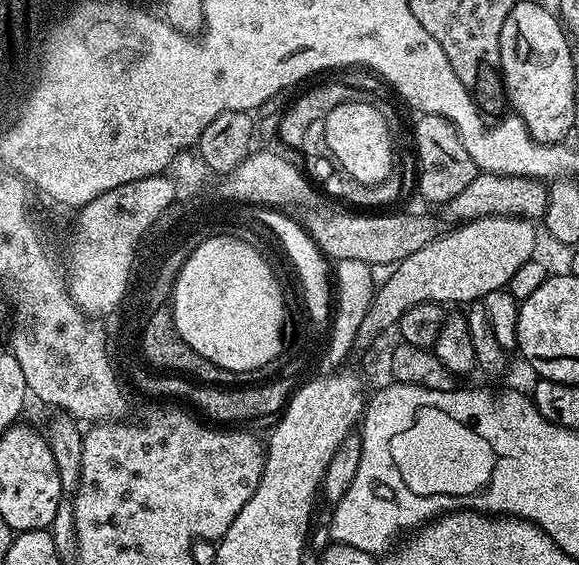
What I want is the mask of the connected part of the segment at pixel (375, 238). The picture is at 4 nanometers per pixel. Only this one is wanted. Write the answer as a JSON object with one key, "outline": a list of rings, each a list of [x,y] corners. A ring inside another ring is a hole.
{"outline":[[[337,213],[325,221],[325,232],[314,232],[318,249],[326,258],[361,260],[372,267],[396,265],[407,256],[423,249],[441,234],[439,223],[431,215],[417,213]]]}

